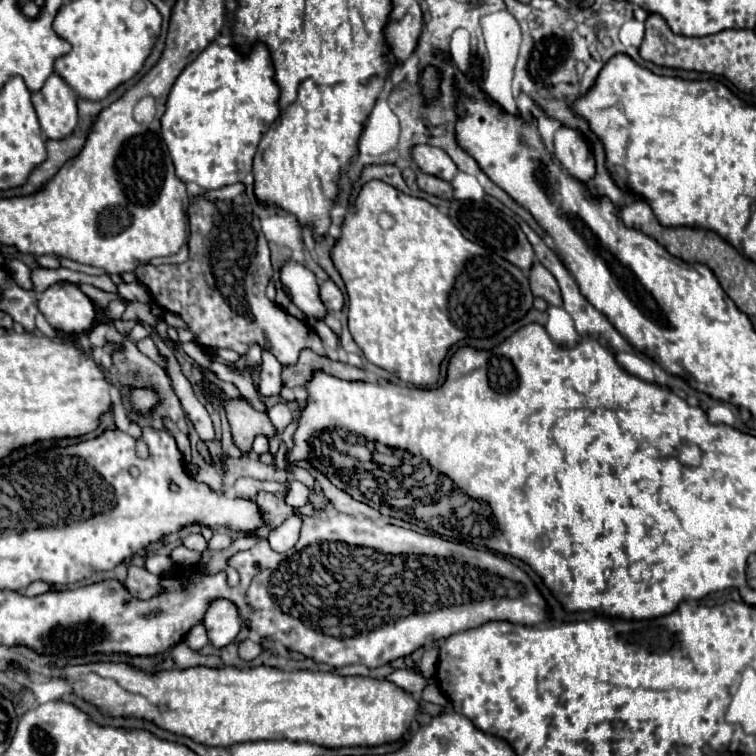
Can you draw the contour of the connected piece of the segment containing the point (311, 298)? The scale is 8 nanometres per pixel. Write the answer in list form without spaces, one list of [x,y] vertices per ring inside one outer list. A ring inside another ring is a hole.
[[[285,262],[283,268],[279,270],[279,280],[283,284],[283,288],[287,290],[291,302],[303,310],[307,316],[313,316],[313,318],[323,318],[327,314],[325,306],[321,304],[321,298],[319,298],[319,292],[317,292],[317,280],[315,280],[315,274],[305,268],[303,264],[299,262]]]

